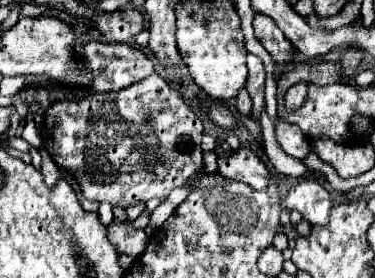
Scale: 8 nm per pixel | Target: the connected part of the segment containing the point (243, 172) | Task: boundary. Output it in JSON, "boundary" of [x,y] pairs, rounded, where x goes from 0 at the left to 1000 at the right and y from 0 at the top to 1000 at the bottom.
{"boundary":[[[640,529],[613,558],[581,565],[581,622],[677,680],[709,680],[720,658],[709,586],[661,529]]]}

